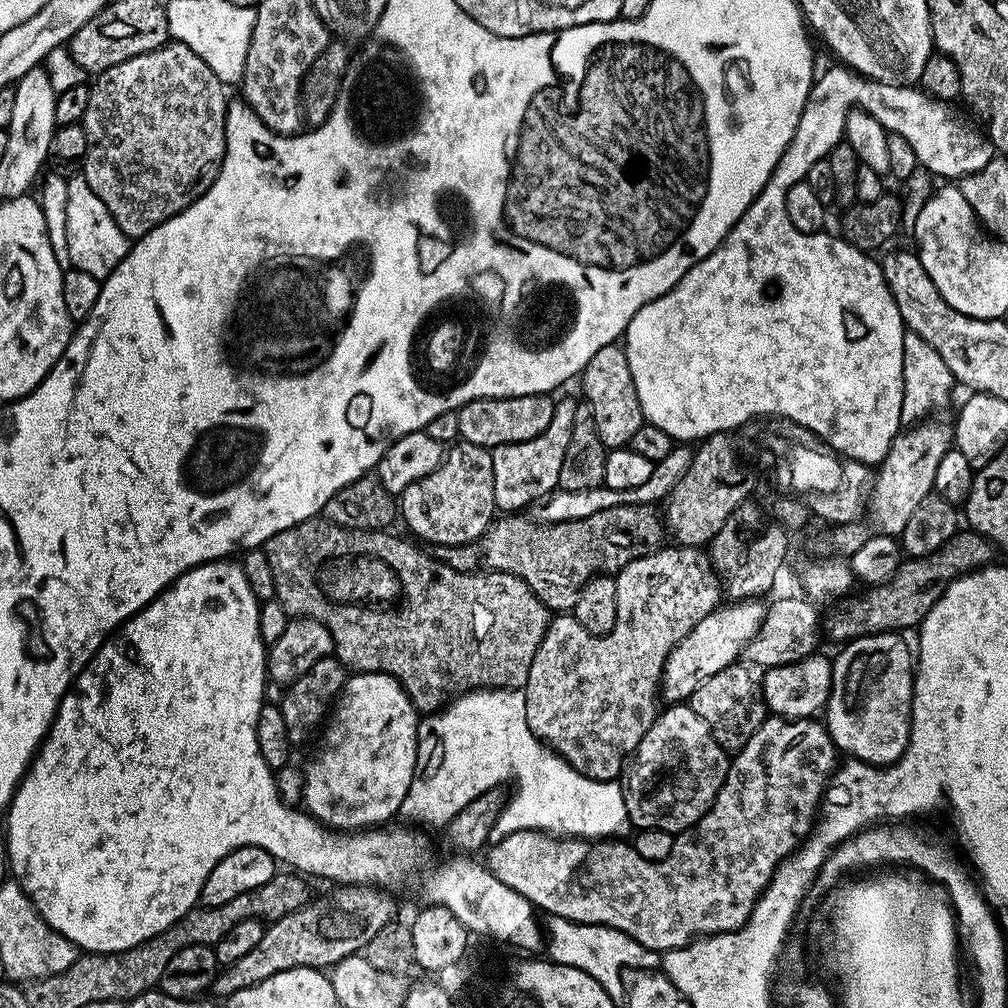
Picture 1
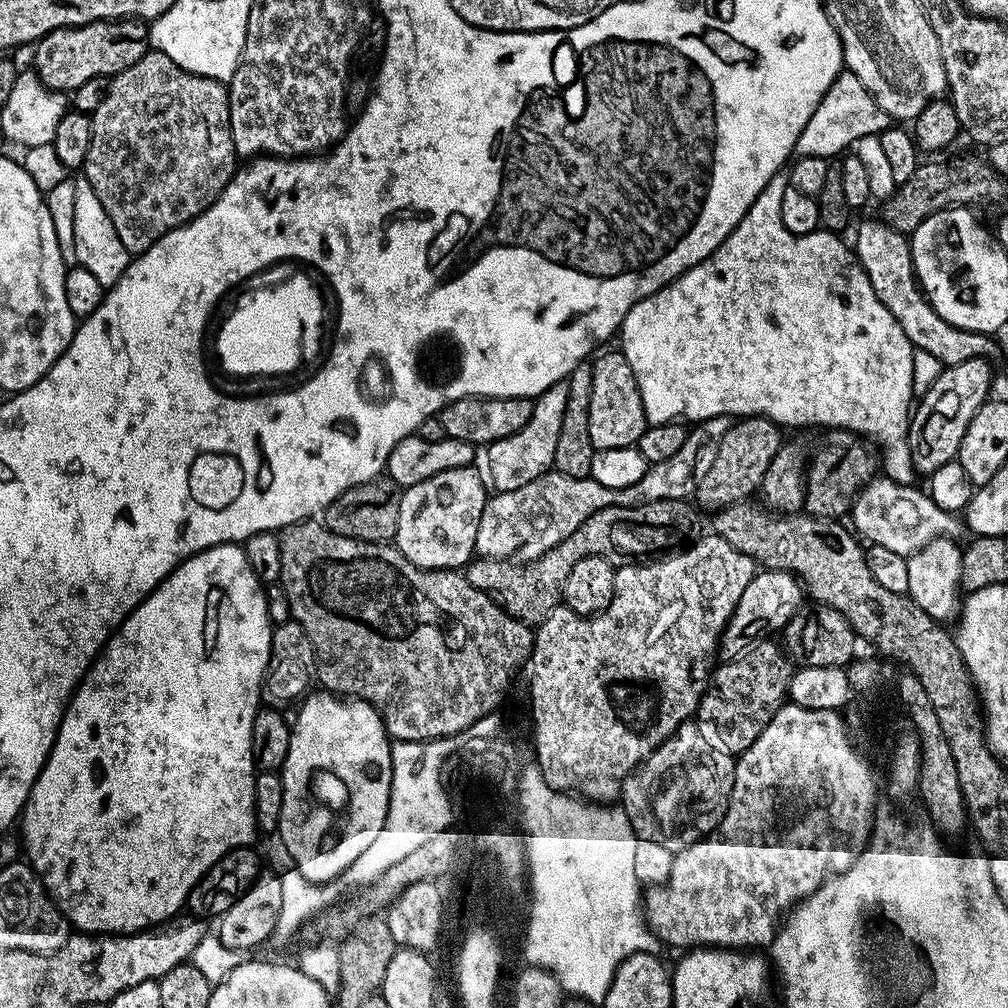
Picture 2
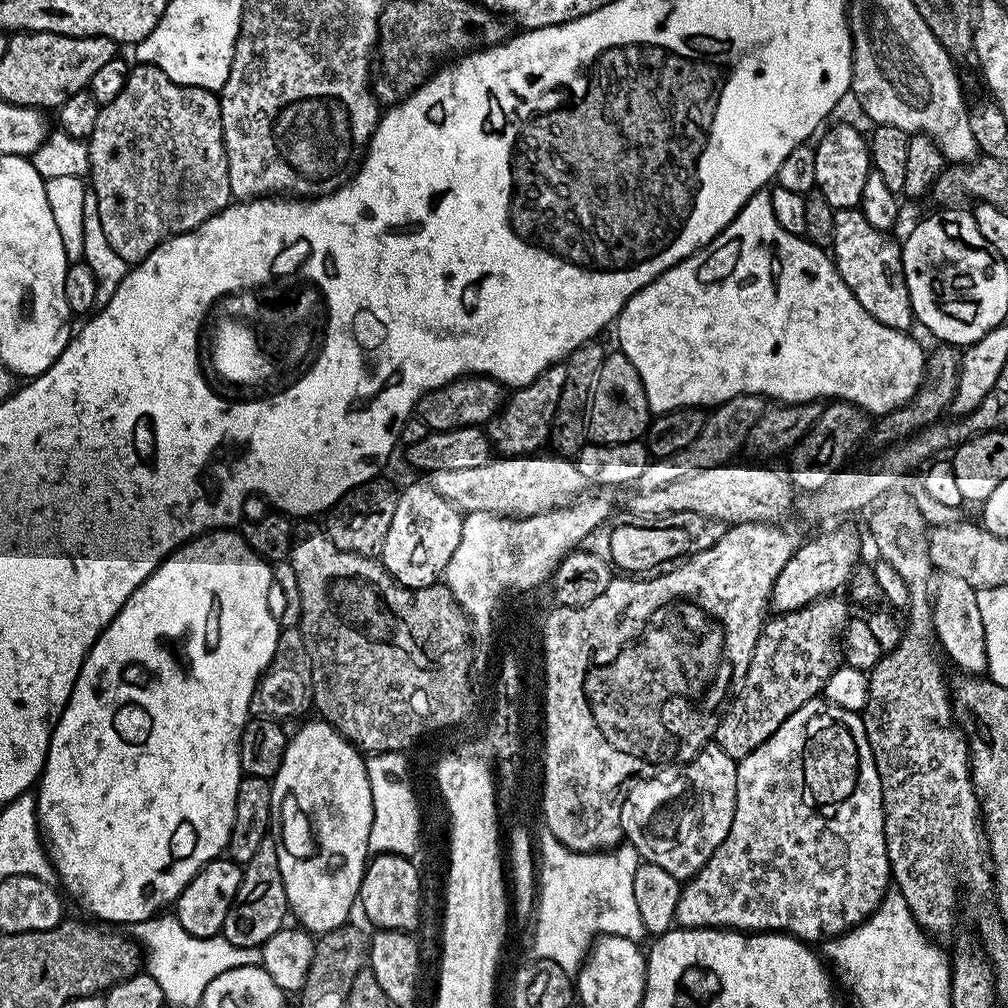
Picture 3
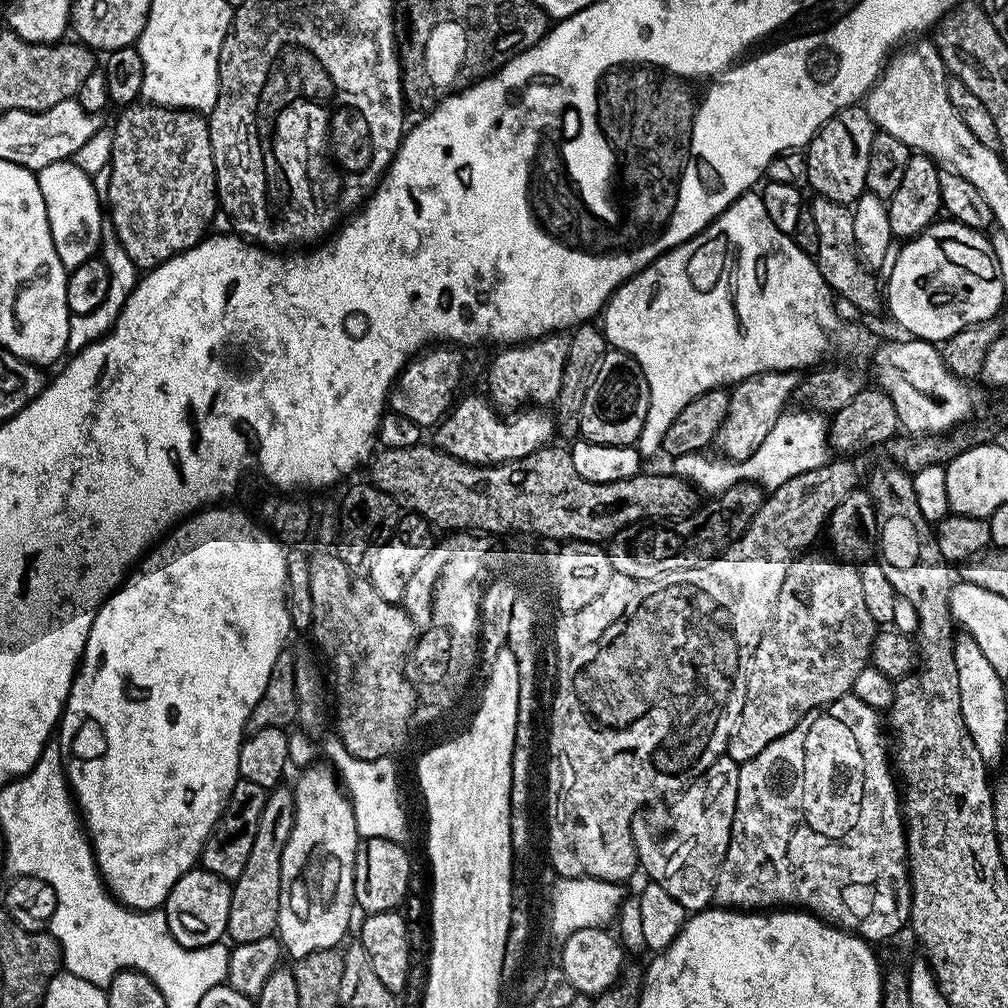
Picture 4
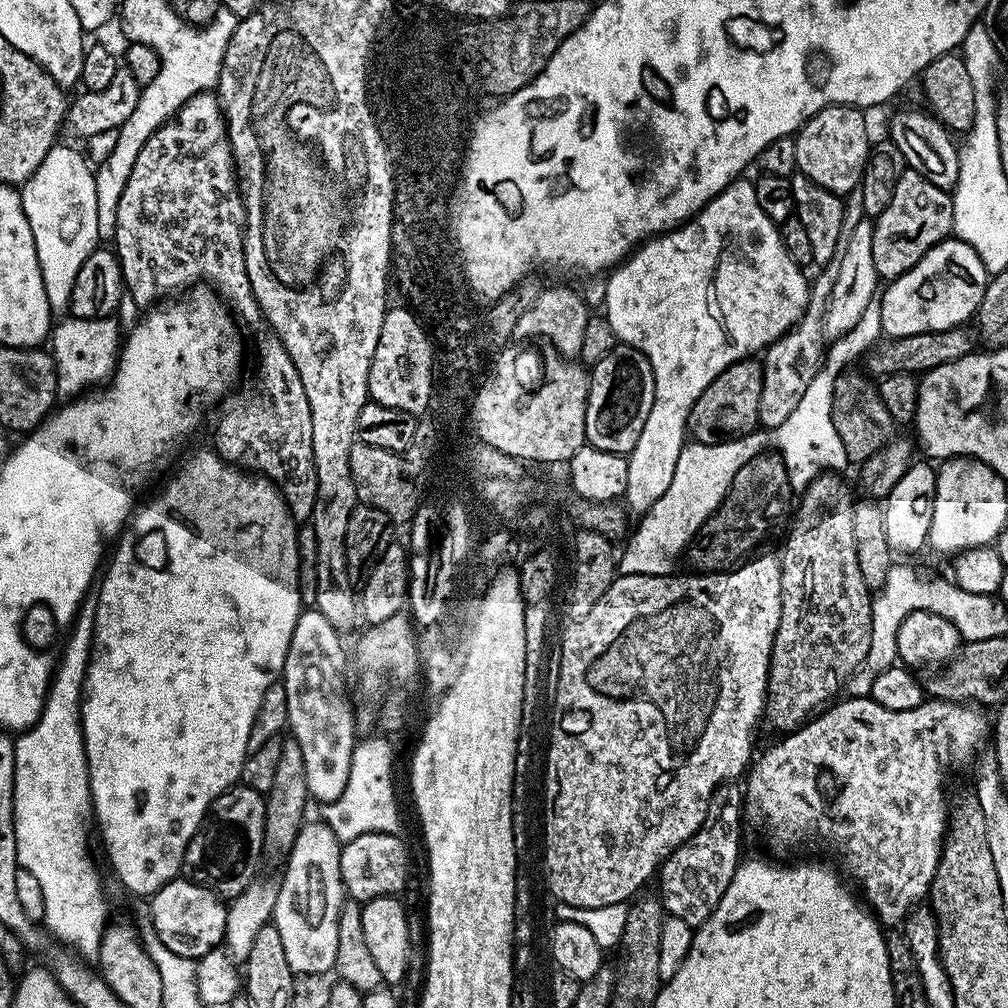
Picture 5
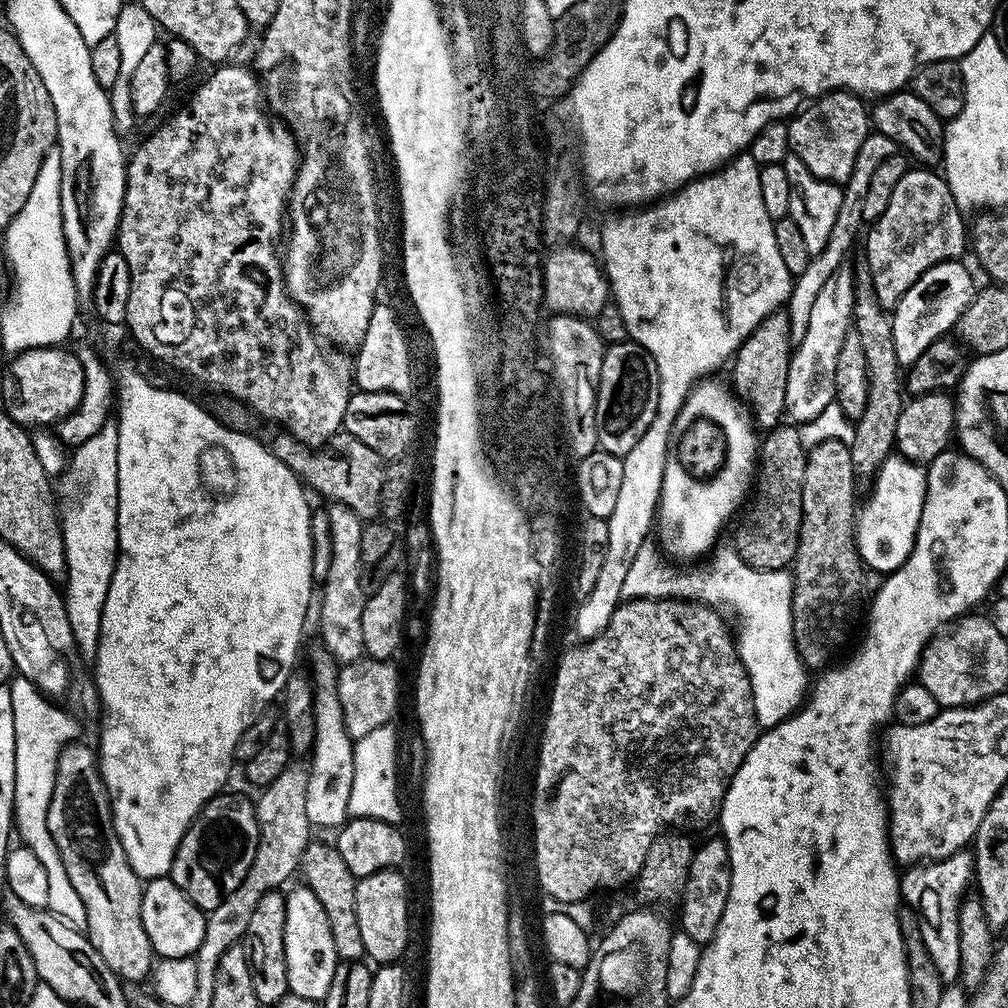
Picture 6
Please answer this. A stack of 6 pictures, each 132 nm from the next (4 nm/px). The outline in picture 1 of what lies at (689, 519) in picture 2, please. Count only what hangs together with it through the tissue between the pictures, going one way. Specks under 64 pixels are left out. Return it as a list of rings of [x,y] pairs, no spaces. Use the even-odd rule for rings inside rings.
[[[636,504],[612,506],[591,514],[590,517],[578,518],[577,521],[562,521],[557,524],[536,523],[535,520],[525,518],[520,514],[504,514],[493,519],[477,540],[472,540],[468,544],[437,544],[434,548],[434,555],[437,560],[450,566],[456,572],[514,574],[522,578],[526,586],[530,586],[533,594],[547,608],[564,614],[574,608],[575,603],[578,602],[581,585],[587,583],[594,574],[615,573],[638,558],[648,556],[652,552],[659,552],[665,544],[666,525],[661,513],[653,505]]]

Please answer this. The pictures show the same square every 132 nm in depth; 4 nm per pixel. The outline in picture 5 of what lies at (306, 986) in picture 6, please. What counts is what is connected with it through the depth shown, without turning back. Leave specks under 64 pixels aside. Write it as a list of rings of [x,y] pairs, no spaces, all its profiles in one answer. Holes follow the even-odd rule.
[[[323,822],[305,823],[291,851],[287,853],[288,865],[284,868],[284,877],[278,881],[277,904],[274,906],[271,923],[275,924],[278,935],[282,938],[282,950],[286,950],[286,962],[290,962],[293,973],[318,974],[331,973],[336,967],[338,954],[338,918],[337,905],[328,904],[328,896],[324,892],[344,892],[344,884],[340,881],[340,849],[342,841],[329,830]]]

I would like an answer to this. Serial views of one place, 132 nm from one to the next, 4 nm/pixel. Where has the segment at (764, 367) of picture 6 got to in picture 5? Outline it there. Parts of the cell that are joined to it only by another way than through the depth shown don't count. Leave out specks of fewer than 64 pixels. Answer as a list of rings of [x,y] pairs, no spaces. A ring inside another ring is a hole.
[[[756,358],[740,360],[732,364],[694,402],[688,415],[687,431],[697,441],[715,444],[721,438],[735,438],[751,433],[760,419],[760,399],[762,398],[763,370],[761,361]],[[693,432],[693,434],[692,434]]]

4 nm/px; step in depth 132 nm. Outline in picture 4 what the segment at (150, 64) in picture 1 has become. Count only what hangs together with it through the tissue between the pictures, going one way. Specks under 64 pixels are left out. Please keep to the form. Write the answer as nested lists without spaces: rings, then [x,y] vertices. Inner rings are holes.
[[[137,102],[121,112],[124,113],[111,129],[113,150],[106,172],[106,216],[112,219],[111,231],[125,254],[133,260],[137,269],[147,270],[157,268],[164,260],[190,250],[205,239],[216,212],[218,216],[214,154],[208,122],[201,113],[187,108],[161,108],[159,104],[147,102]]]

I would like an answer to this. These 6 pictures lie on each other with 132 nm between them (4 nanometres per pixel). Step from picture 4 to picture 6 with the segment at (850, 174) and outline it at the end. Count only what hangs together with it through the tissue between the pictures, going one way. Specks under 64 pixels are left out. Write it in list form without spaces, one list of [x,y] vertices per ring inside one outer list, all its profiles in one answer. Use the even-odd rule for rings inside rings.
[[[843,90],[817,96],[787,121],[791,155],[797,156],[810,174],[842,186],[854,170],[854,158],[858,158],[862,142],[870,134],[870,112],[864,104],[861,97]]]

